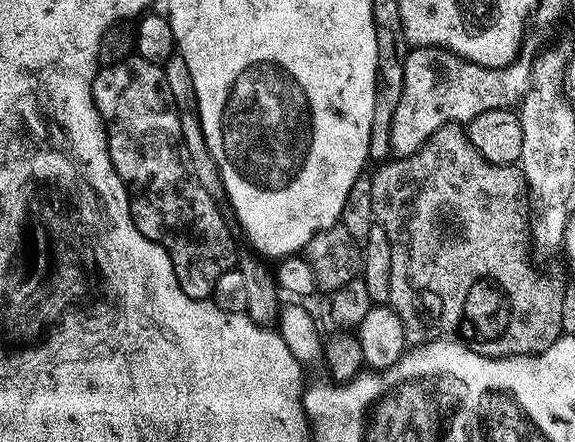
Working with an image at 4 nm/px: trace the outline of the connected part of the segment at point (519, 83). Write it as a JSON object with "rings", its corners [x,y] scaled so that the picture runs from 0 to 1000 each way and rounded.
{"rings":[[[720,106],[711,118],[703,129],[703,197],[680,269],[678,342],[687,357],[715,355],[765,287],[814,278],[842,251],[894,247],[922,201],[925,138],[915,124],[875,156],[850,156],[774,111]]]}

